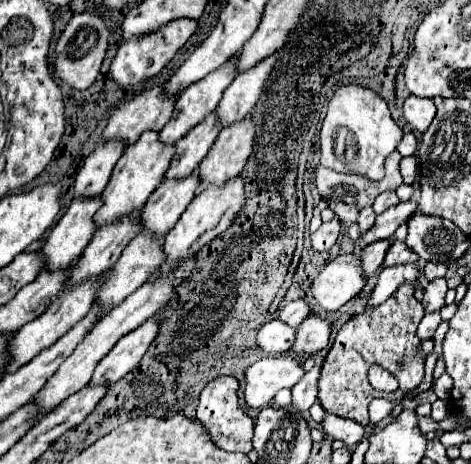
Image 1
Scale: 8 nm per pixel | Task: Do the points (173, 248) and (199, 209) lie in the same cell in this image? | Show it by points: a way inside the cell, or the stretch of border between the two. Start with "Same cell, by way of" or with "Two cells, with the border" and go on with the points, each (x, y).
Same cell, by way of (183, 239)

